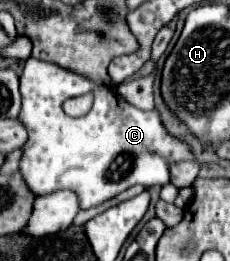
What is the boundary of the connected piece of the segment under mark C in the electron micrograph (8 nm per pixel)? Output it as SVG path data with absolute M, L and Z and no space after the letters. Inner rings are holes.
M28 59L20 75L20 93L22 109L18 121L28 131L28 141L22 145L20 173L34 195L70 189L78 195L80 209L90 209L136 183L144 187L164 185L170 181L168 163L192 159L188 145L164 129L156 111L140 111L118 93L110 93L104 87L96 89L94 83L72 71ZM88 91L94 91L92 111L80 119L66 117L62 103L68 95Z

